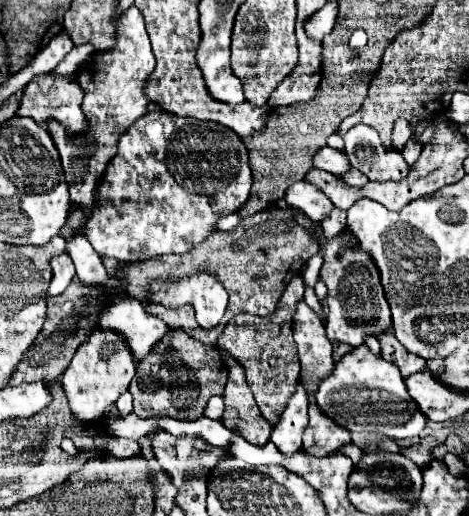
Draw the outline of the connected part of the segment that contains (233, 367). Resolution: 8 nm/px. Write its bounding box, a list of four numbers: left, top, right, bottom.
[221,355,271,445]

